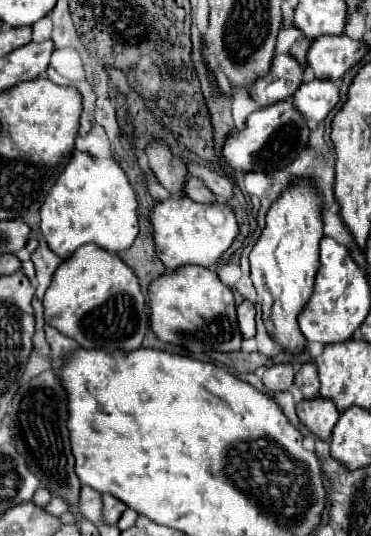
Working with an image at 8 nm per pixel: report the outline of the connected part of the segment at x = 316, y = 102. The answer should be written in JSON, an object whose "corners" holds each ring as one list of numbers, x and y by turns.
{"corners":[[321,79,301,83,301,87,293,95,293,105,297,107,297,111,301,111,309,127,325,121,325,117,337,105,337,101,339,101,337,85]]}

